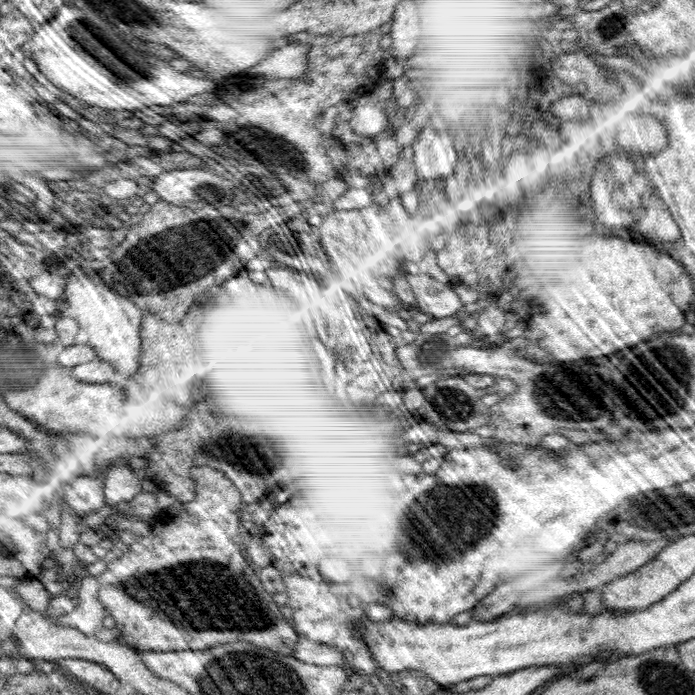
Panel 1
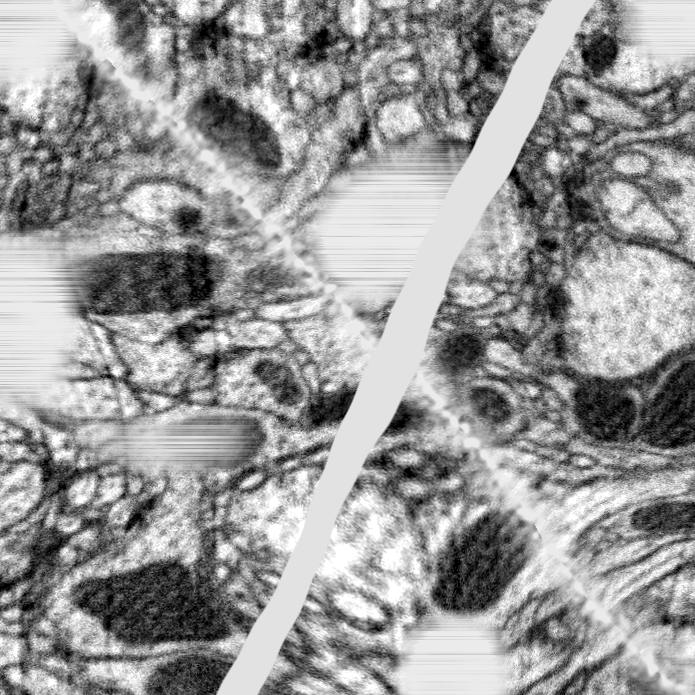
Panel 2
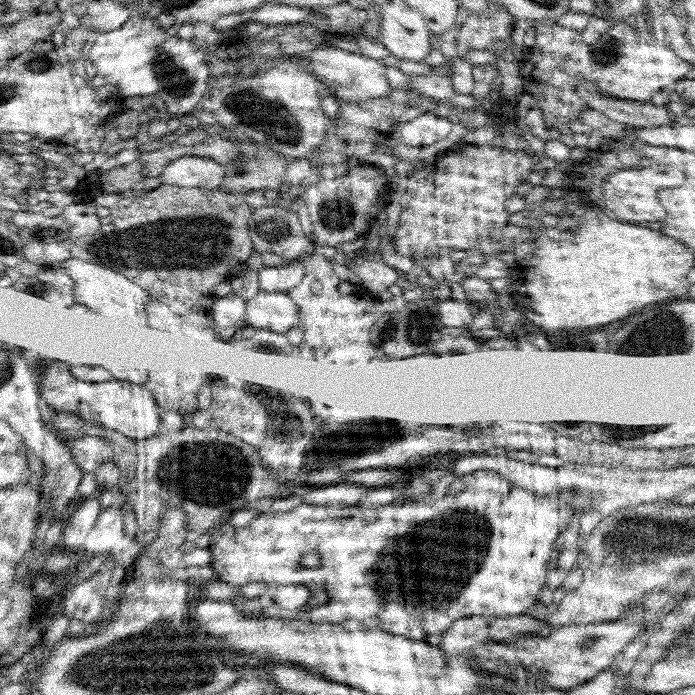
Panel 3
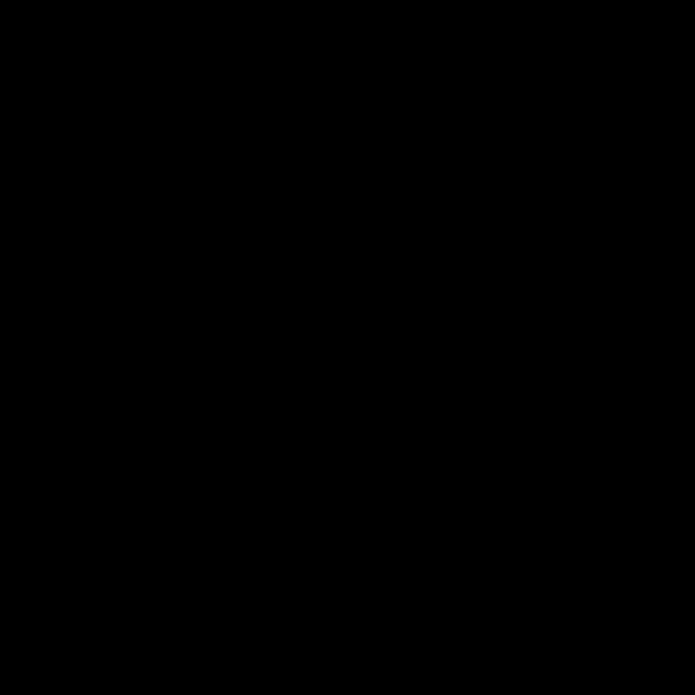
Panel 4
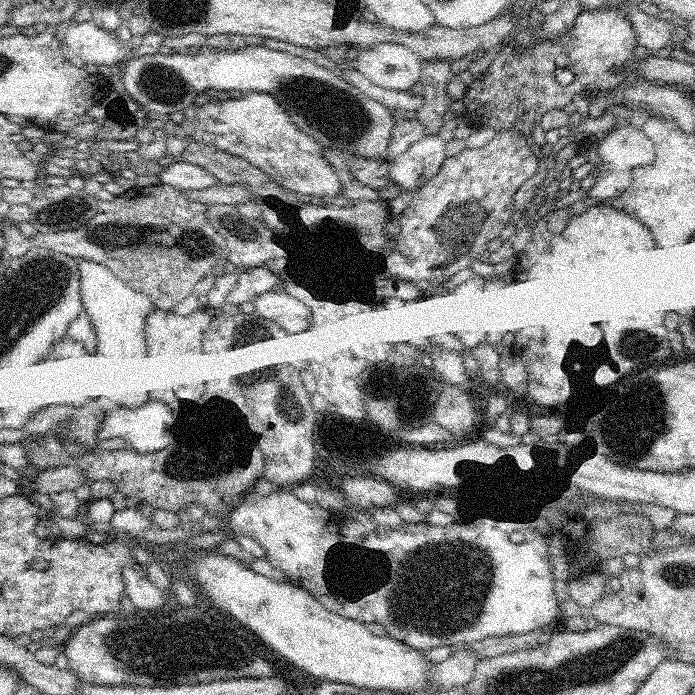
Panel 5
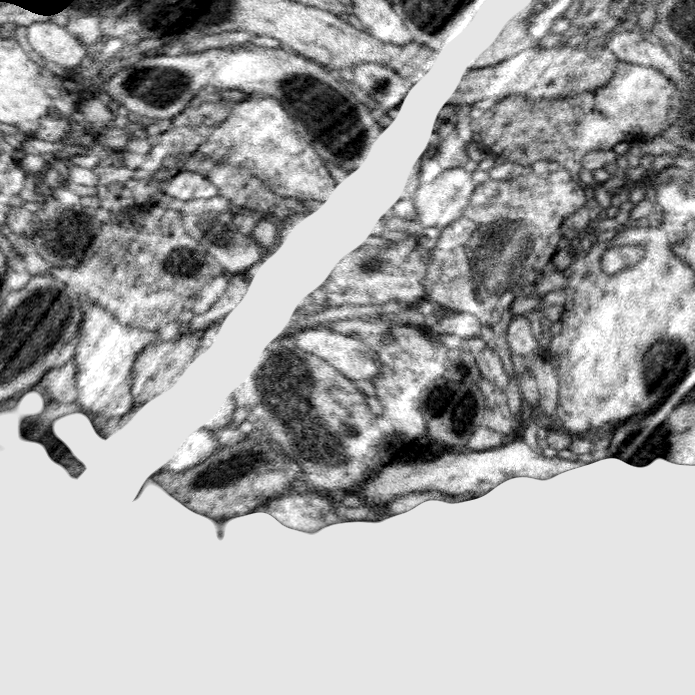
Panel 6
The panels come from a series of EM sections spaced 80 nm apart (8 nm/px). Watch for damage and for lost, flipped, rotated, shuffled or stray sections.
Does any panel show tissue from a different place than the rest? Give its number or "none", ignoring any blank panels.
none

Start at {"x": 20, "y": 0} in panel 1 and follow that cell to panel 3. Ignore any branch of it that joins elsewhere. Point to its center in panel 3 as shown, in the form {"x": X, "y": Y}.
{"x": 107, "y": 16}

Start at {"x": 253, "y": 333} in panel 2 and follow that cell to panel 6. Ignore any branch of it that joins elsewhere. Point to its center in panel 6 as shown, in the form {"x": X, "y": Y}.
{"x": 353, "y": 359}

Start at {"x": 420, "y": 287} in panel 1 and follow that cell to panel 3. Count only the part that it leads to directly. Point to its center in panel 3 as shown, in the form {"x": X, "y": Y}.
{"x": 441, "y": 266}

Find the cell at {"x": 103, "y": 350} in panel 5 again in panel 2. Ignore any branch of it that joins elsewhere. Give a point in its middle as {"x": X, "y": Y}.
{"x": 81, "y": 339}

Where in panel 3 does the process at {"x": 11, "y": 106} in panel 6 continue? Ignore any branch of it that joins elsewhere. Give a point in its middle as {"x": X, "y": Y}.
{"x": 38, "y": 96}

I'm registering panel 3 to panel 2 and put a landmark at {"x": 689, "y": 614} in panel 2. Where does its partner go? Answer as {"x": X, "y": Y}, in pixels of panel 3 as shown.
{"x": 668, "y": 687}

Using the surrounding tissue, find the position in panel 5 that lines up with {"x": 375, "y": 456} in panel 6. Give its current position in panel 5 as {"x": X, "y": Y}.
{"x": 311, "y": 442}

